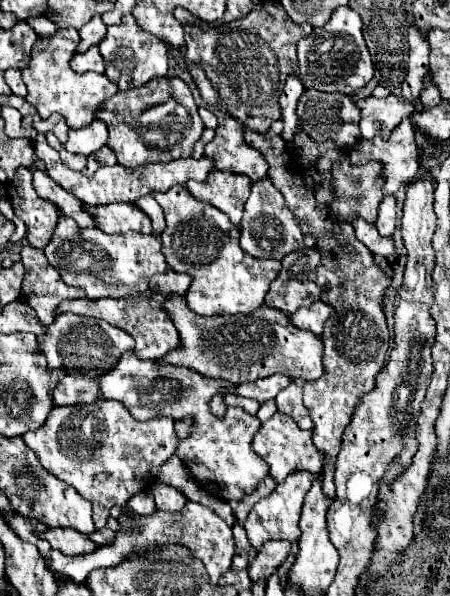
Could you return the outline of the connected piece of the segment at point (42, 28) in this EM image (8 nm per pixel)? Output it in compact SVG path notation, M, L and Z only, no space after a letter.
M31 17L26 23L28 23L40 37L52 37L52 35L58 31L58 27L52 25L52 23L48 21L48 17Z

